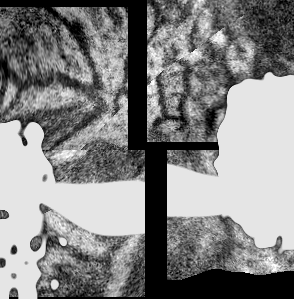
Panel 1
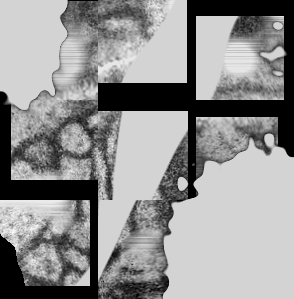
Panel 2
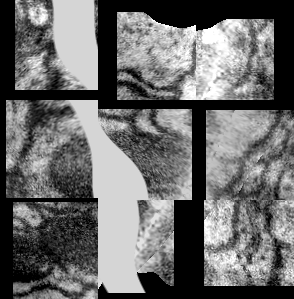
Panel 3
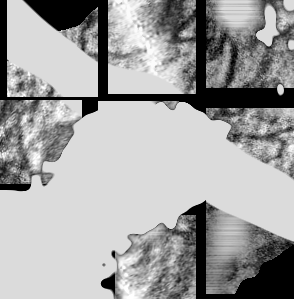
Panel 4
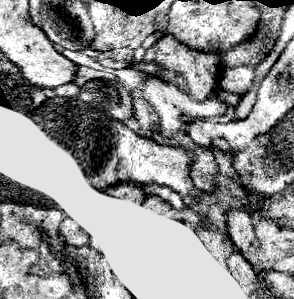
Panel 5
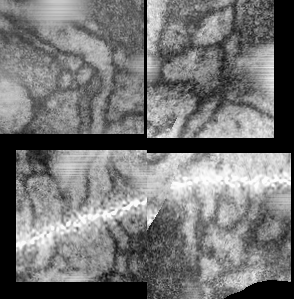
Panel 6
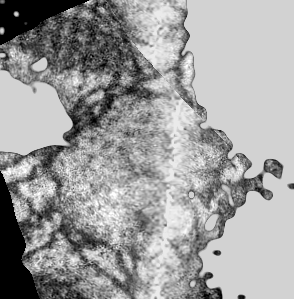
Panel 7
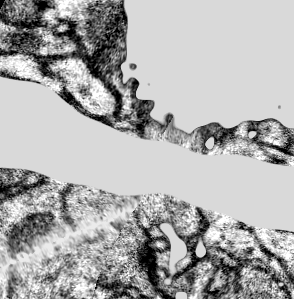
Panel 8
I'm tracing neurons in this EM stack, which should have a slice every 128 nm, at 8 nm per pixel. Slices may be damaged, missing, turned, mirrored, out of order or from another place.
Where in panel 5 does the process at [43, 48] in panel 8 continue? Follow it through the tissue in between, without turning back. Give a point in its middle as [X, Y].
[239, 229]

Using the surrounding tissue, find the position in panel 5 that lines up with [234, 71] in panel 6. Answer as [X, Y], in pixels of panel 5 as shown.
[216, 243]

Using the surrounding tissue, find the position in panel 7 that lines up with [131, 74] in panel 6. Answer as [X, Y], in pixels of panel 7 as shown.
[152, 99]

